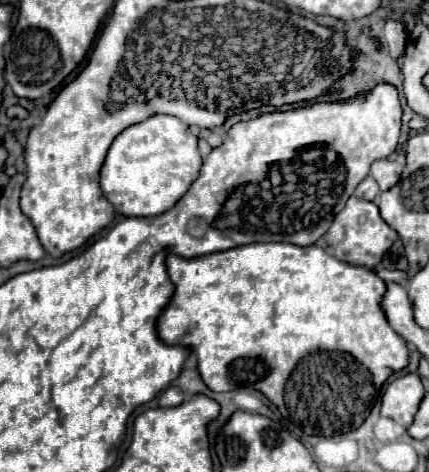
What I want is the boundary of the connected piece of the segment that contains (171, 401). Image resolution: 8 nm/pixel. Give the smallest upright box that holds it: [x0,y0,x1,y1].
[159,386,185,406]

